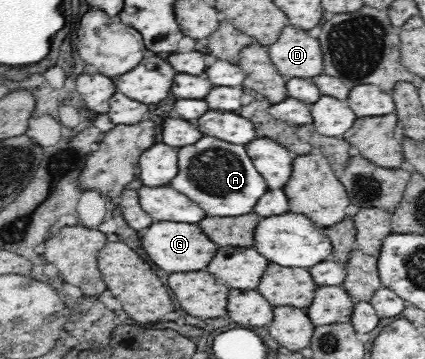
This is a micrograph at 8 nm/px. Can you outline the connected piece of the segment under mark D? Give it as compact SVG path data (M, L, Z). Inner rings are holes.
M284 27L276 43L268 47L268 53L286 79L316 77L324 69L318 38L312 39L306 31L296 27Z

